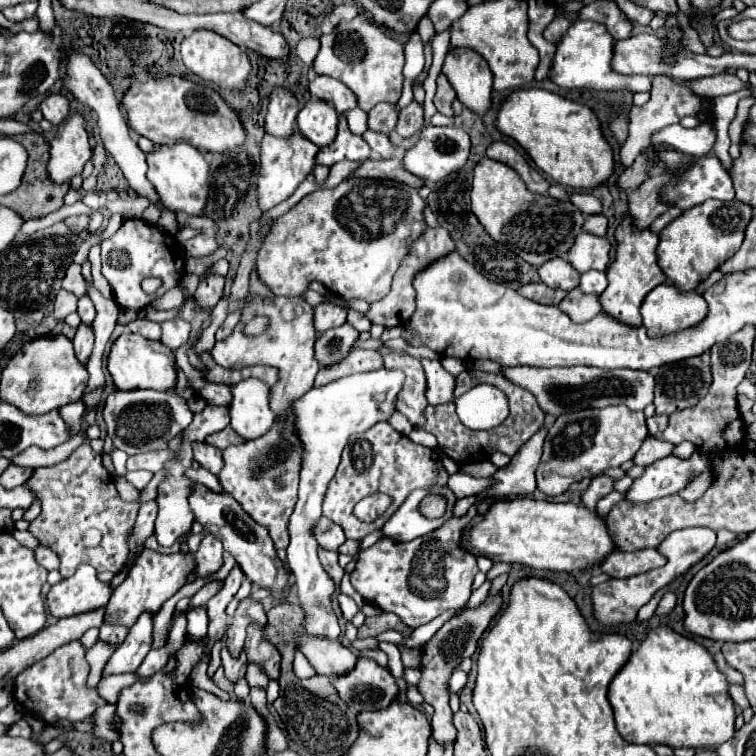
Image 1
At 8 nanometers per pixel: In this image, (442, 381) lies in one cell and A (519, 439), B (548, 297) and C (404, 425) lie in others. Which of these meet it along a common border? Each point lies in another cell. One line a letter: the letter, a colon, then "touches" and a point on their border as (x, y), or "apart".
A: touches (441, 403)
B: apart
C: apart

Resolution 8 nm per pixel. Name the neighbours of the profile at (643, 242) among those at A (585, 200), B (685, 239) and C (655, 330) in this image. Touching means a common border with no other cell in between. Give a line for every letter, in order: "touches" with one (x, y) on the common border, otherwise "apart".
A: apart
B: touches (656, 260)
C: touches (646, 296)

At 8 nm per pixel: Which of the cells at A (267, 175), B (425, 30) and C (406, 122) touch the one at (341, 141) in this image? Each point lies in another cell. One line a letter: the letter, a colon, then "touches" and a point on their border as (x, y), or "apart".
A: touches (315, 155)
B: apart
C: apart

